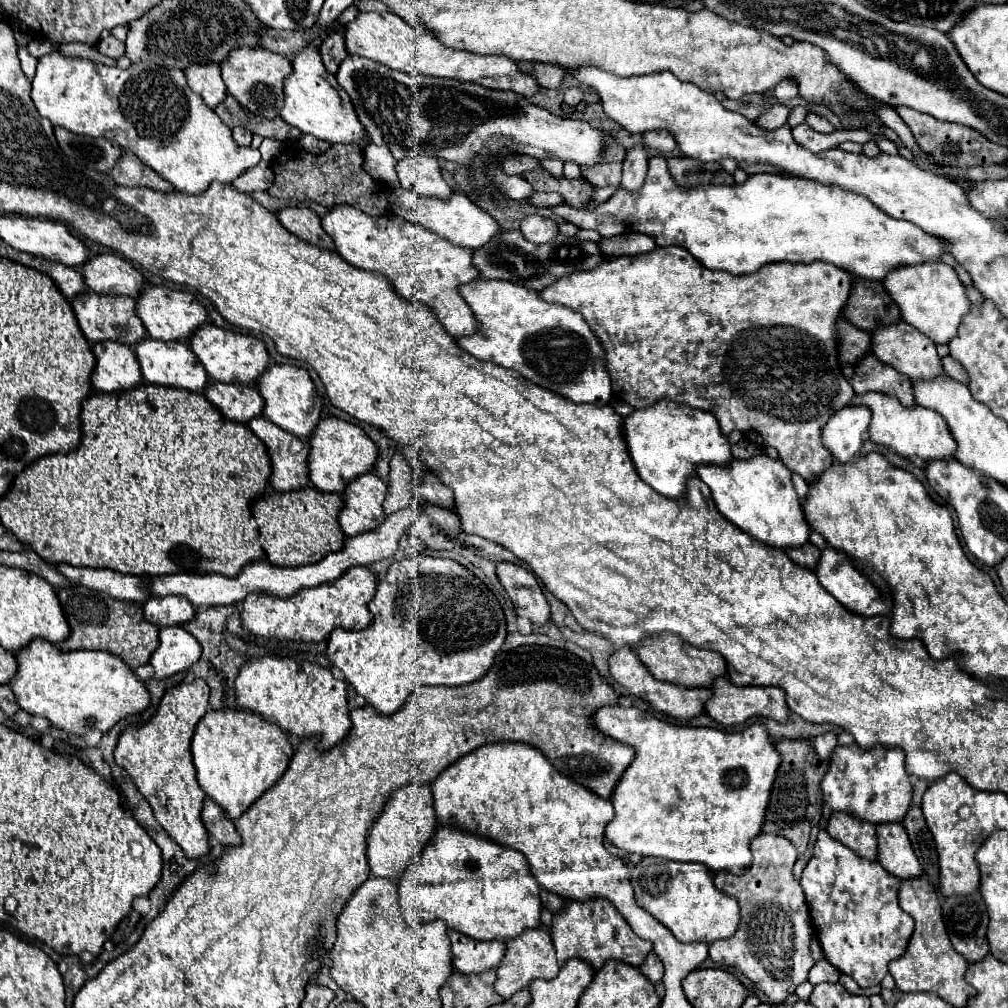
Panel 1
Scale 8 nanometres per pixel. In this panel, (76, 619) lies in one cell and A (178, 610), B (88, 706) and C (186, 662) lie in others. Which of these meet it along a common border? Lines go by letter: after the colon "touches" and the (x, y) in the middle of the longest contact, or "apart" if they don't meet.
A: touches (146, 619)
B: touches (99, 650)
C: touches (157, 647)

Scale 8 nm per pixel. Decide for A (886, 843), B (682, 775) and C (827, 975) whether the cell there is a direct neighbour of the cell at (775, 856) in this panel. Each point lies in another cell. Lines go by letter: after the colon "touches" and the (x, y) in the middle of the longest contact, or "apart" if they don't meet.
A: apart
B: touches (751, 861)
C: touches (809, 970)

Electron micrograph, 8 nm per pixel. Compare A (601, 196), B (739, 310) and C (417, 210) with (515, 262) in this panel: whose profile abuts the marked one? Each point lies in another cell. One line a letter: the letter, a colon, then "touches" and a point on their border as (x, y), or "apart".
A: apart
B: touches (569, 273)
C: touches (488, 242)

